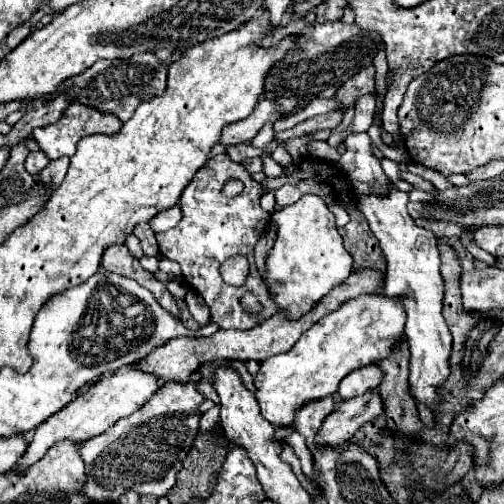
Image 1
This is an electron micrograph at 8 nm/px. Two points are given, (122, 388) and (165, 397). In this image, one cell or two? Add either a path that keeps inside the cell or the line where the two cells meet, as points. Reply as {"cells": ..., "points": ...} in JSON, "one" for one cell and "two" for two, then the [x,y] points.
{"cells":"two","points":[[83,442],[97,435],[102,435],[119,419],[130,417],[157,393],[160,386]]}

